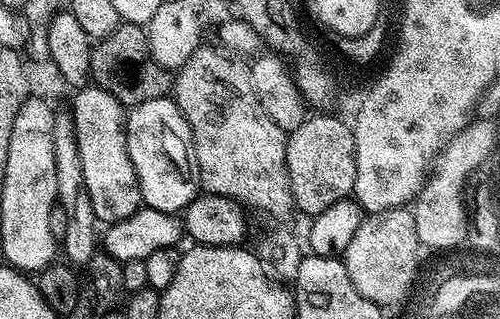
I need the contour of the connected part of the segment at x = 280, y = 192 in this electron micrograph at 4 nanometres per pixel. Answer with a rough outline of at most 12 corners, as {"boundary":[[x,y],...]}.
{"boundary":[[202,44],[173,78],[201,189],[266,217],[252,246],[293,283],[304,242],[288,134],[249,65]]}

